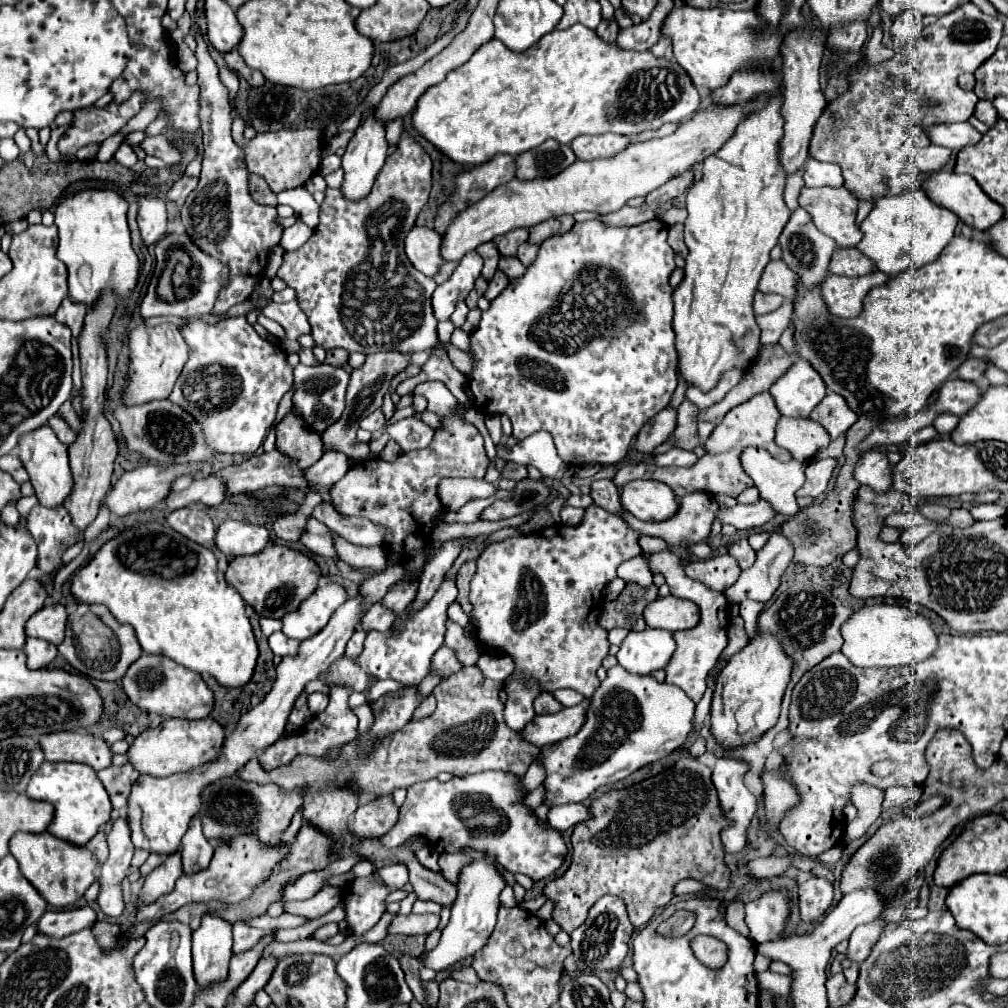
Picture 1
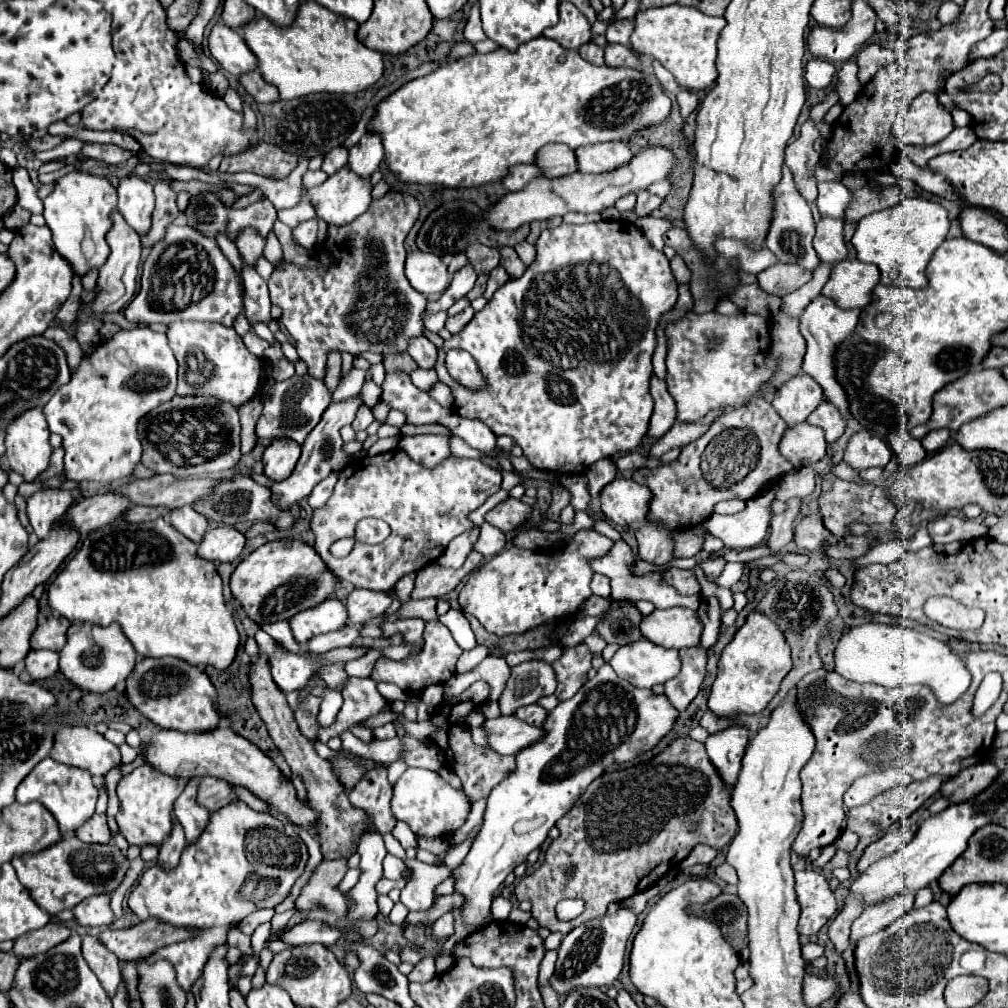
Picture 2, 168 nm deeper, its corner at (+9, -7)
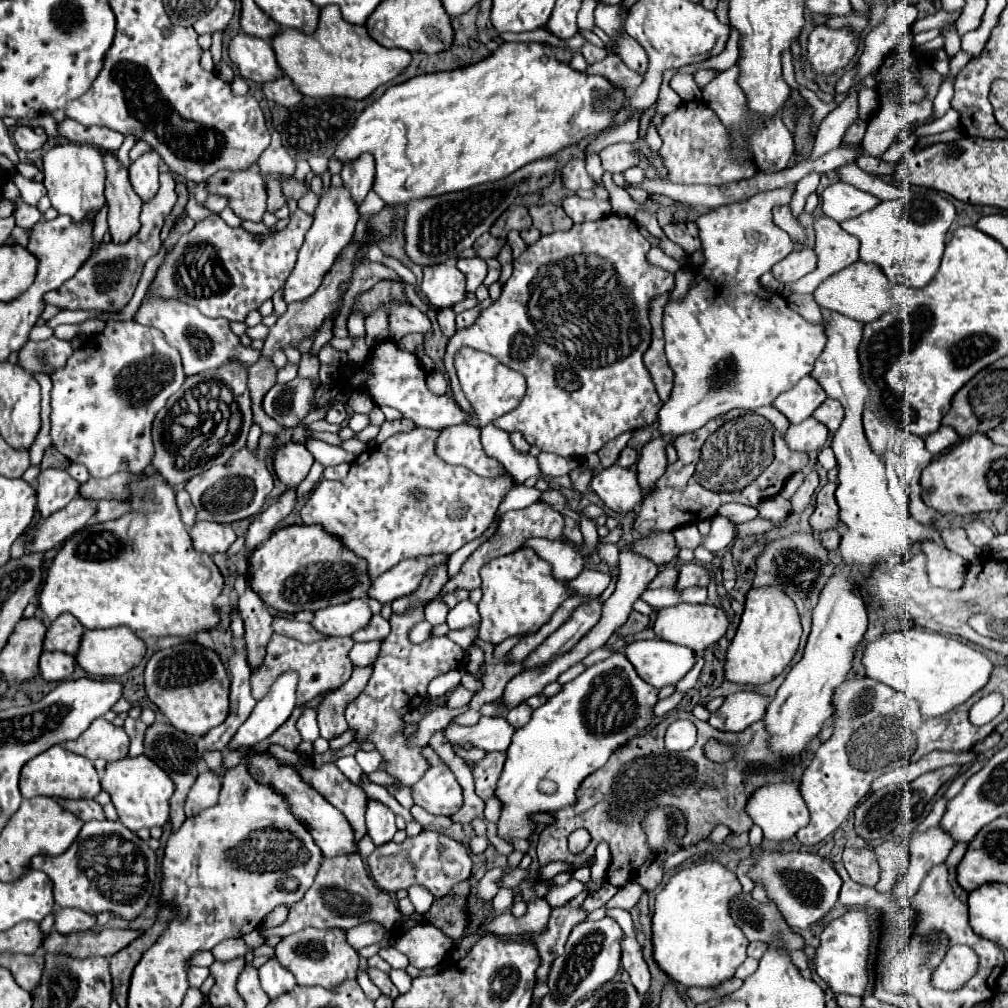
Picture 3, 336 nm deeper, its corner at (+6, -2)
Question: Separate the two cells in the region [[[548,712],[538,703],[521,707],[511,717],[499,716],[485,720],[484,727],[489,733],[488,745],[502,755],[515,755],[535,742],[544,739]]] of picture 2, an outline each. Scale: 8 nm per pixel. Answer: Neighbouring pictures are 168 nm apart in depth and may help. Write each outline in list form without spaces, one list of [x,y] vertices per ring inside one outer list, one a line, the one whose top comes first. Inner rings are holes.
[[[534,703],[518,709],[514,713],[514,717],[528,724],[532,724],[532,726],[544,727],[548,714],[546,709],[543,709],[538,703]]]
[[[514,716],[485,720],[484,727],[489,733],[488,745],[502,755],[515,755],[535,742],[544,739],[544,727],[532,726]]]

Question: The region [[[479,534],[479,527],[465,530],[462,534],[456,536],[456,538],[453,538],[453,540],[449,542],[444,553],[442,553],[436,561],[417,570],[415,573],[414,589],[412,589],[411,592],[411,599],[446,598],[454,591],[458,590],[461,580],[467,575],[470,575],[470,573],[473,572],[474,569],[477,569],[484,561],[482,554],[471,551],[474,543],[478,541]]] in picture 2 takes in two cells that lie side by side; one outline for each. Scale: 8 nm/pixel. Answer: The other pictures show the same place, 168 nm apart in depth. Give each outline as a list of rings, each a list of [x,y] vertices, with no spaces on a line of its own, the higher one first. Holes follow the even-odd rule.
[[[479,527],[465,530],[462,534],[456,536],[456,538],[453,538],[453,540],[449,542],[444,553],[442,553],[435,562],[446,568],[457,569],[462,567],[474,543],[478,541],[479,534]]]
[[[470,551],[463,566],[457,569],[446,568],[435,561],[423,566],[415,573],[411,599],[446,598],[458,590],[461,580],[477,569],[483,561],[482,554]]]

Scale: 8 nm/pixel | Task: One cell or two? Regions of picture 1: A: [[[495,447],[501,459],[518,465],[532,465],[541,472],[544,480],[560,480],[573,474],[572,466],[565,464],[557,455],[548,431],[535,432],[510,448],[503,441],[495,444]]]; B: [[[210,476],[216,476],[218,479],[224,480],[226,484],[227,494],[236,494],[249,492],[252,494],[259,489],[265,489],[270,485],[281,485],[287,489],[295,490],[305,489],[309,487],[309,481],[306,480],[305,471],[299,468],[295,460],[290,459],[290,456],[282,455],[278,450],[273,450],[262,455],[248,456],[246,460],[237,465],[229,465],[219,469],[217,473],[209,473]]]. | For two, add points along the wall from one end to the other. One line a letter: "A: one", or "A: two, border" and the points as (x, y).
A: one
B: one

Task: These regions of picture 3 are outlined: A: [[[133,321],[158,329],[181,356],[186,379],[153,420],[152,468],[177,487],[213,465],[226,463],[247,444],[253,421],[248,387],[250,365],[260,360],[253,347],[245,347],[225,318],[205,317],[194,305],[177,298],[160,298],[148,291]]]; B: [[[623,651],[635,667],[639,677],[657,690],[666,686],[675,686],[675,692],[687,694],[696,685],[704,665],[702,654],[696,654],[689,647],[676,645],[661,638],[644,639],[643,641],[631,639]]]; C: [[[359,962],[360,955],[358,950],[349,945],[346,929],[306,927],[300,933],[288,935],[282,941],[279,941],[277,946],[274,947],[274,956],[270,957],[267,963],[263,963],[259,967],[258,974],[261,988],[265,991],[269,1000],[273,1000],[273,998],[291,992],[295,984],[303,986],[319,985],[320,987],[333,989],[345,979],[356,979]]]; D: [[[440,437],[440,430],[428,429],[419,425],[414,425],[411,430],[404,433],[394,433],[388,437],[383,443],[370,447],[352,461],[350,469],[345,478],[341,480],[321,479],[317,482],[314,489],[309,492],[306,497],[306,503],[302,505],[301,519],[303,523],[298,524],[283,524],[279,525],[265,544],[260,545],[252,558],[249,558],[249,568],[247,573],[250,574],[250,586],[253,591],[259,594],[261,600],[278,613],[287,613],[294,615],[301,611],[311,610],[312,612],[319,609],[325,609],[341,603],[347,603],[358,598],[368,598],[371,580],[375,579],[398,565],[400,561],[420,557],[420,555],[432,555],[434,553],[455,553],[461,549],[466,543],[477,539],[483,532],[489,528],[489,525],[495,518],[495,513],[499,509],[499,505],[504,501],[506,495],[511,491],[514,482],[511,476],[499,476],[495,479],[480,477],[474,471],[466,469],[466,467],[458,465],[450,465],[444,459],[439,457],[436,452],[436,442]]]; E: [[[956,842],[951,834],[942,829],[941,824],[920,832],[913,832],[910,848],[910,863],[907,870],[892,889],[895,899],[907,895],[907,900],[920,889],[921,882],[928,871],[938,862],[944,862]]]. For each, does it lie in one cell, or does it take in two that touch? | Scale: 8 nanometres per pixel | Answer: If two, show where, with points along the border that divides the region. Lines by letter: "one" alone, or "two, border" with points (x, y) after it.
A: two, border (249, 366), (237, 359), (232, 359), (226, 360), (215, 368), (208, 368), (186, 376)
B: two, border (696, 654), (695, 663), (675, 685)
C: two, border (273, 956), (293, 975), (296, 983)
D: two, border (303, 523), (318, 523), (333, 532), (348, 548), (367, 562), (367, 571), (371, 579)
E: one

